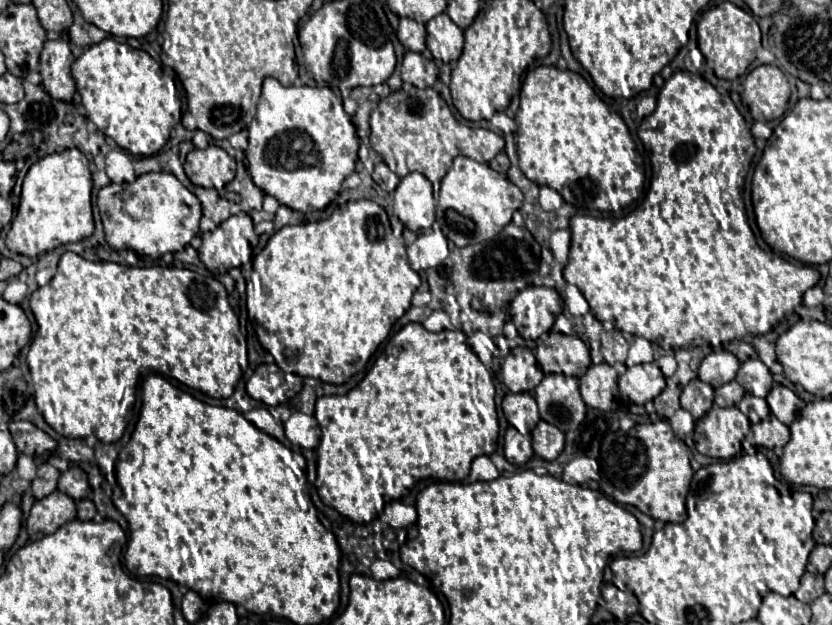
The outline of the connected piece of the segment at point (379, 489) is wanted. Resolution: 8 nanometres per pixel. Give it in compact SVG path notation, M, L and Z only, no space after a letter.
M408 322L400 332L396 332L390 340L390 346L400 348L398 356L392 354L380 354L372 368L368 370L368 374L364 376L364 380L352 388L350 392L346 392L344 396L320 396L318 398L318 406L314 416L318 416L318 424L322 428L322 438L320 438L320 446L317 452L317 478L315 486L323 503L329 507L338 510L342 516L350 518L352 522L372 522L374 518L378 518L378 514L382 512L382 504L388 504L392 500L400 500L418 480L424 478L434 478L434 480L446 480L446 482L462 482L468 472L470 472L470 464L476 456L480 454L492 454L496 450L496 440L499 437L499 421L496 414L495 404L495 386L492 384L492 376L488 372L488 368L480 362L480 358L472 352L472 348L466 344L466 334L462 330L442 330L442 332L428 332L422 324L416 322Z

